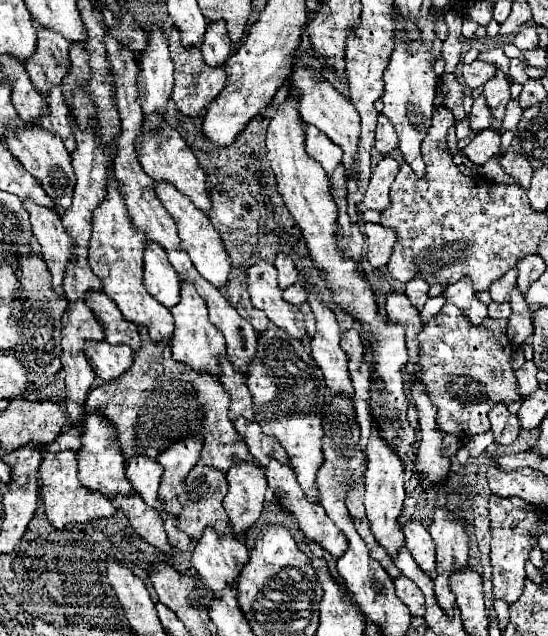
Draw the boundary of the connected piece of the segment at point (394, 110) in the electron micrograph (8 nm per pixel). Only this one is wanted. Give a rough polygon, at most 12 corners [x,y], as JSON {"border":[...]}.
{"border":[[402,40],[384,72],[382,114],[418,178],[438,84],[424,42]]}

